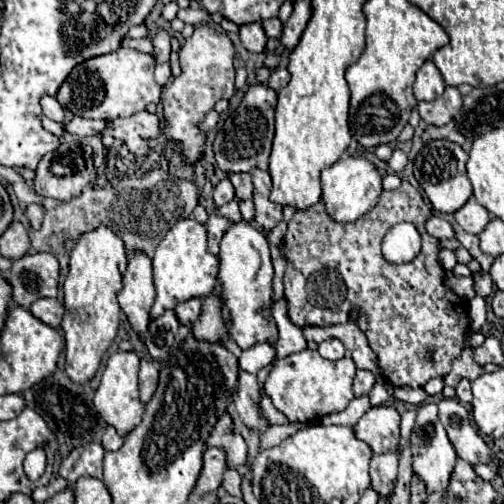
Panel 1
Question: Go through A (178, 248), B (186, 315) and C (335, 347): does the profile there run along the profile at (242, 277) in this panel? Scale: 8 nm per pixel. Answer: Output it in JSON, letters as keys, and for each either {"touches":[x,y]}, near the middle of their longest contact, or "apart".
{"A":{"touches":[217,271]},"B":"apart","C":"apart"}

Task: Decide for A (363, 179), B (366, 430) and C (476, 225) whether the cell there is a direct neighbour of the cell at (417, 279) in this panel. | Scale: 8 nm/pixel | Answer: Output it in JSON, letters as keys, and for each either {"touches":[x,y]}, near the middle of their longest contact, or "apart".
{"A":{"touches":[349,221]},"B":"apart","C":"apart"}

